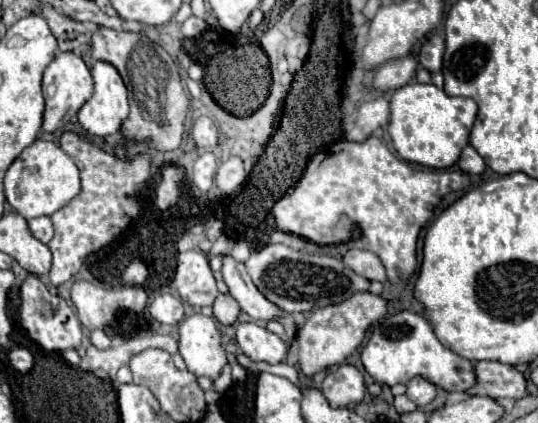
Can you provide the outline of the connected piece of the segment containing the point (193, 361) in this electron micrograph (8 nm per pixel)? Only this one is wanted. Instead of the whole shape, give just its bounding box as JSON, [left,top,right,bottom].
[179,313,227,379]

